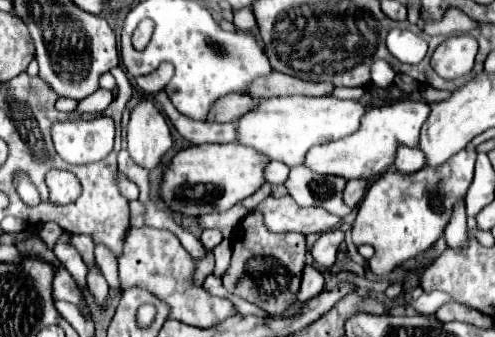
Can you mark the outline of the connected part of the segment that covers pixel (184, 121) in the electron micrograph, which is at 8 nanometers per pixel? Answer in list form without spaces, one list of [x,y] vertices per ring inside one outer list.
[[[165,90],[153,94],[153,100],[163,108],[171,124],[177,132],[189,140],[191,144],[207,144],[207,142],[237,142],[237,126],[233,122],[219,124],[219,122],[195,122],[175,110],[171,100],[167,98]]]

